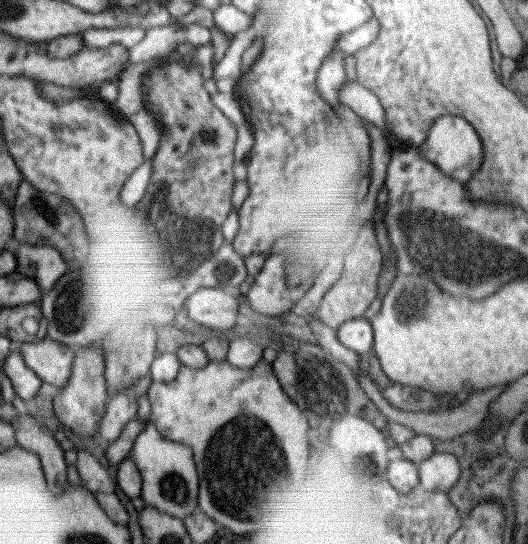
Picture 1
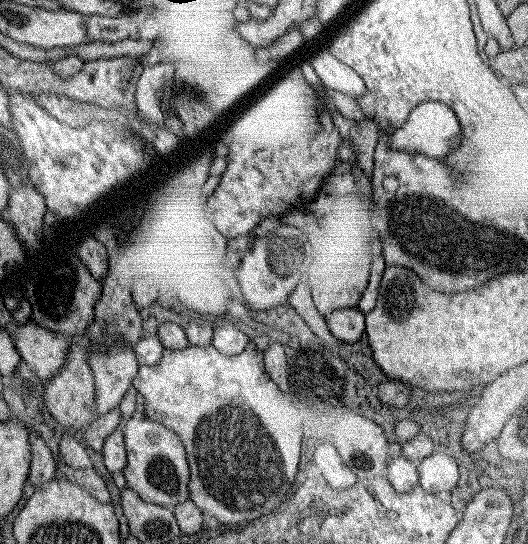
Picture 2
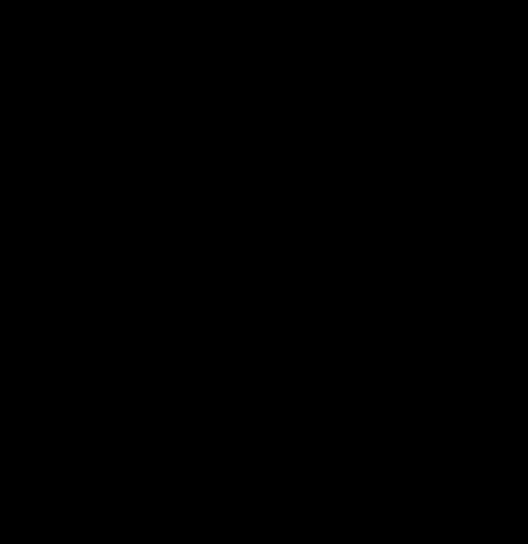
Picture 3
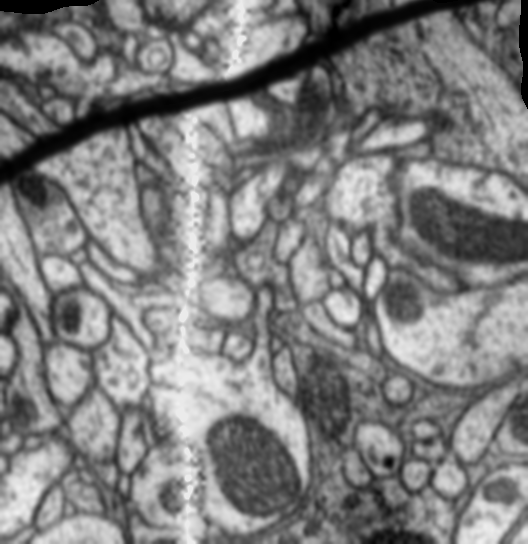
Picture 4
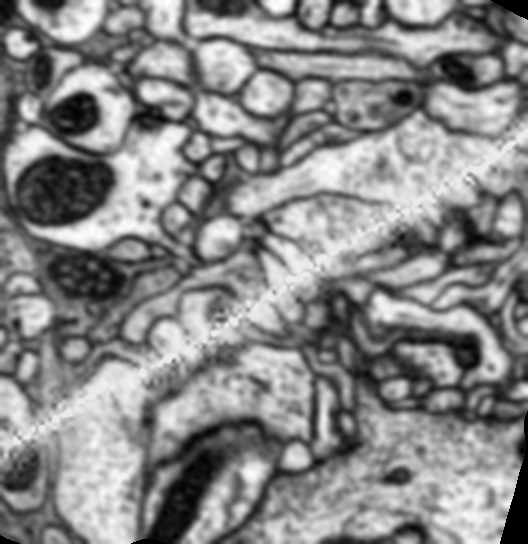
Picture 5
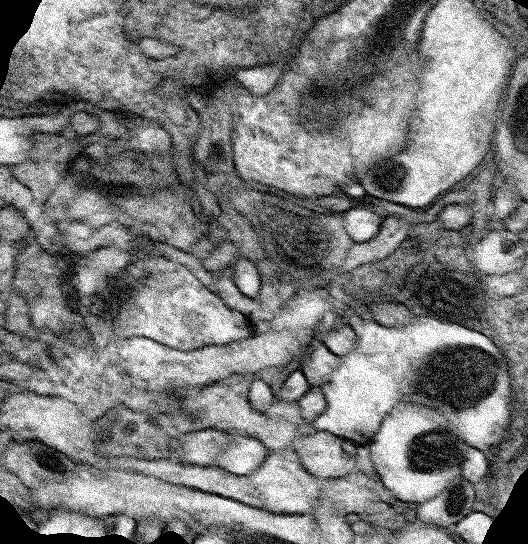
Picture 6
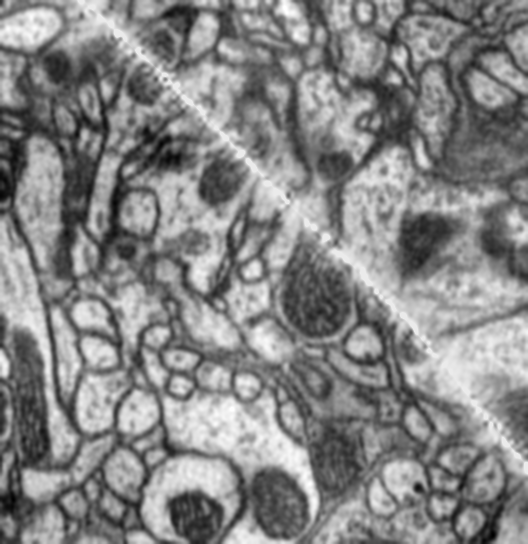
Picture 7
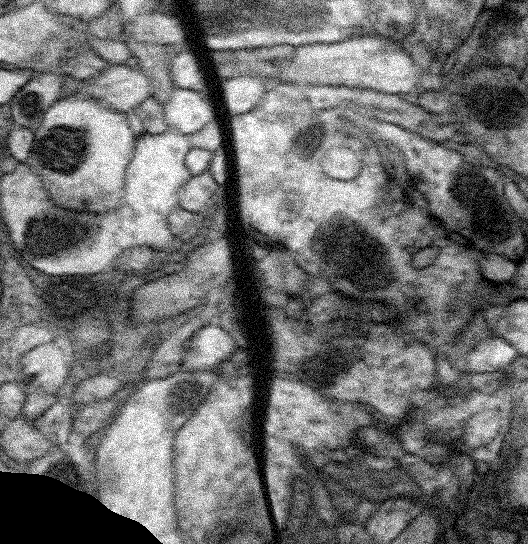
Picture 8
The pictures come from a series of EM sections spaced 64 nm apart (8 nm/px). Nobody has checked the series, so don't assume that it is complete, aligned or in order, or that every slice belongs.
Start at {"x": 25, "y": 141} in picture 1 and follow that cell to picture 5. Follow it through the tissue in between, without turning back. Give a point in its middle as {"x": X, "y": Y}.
{"x": 421, "y": 162}

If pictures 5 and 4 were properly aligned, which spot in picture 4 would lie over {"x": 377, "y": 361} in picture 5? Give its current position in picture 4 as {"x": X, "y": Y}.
{"x": 300, "y": 107}

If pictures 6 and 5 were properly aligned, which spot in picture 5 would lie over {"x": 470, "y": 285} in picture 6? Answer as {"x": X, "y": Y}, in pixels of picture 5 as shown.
{"x": 49, "y": 284}

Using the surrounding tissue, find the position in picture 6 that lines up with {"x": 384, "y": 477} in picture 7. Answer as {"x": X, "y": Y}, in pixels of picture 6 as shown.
{"x": 492, "y": 267}

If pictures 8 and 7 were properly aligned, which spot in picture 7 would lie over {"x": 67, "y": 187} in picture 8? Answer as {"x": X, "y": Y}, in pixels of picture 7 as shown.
{"x": 234, "y": 509}

